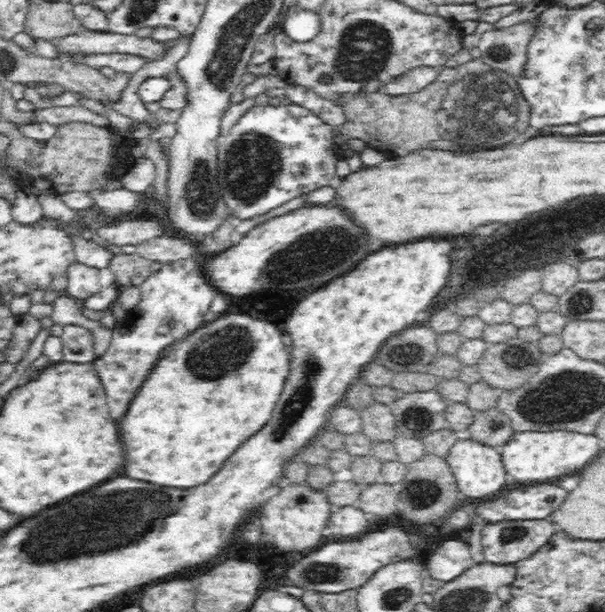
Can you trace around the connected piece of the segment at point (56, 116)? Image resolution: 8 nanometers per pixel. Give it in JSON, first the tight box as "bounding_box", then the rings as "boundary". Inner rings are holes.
{"bounding_box":[35,106,110,127],"boundary":[[[85,106],[52,107],[37,109],[35,112],[36,122],[48,122],[49,124],[67,124],[68,122],[84,122],[100,127],[110,127],[107,116],[91,112]]]}

